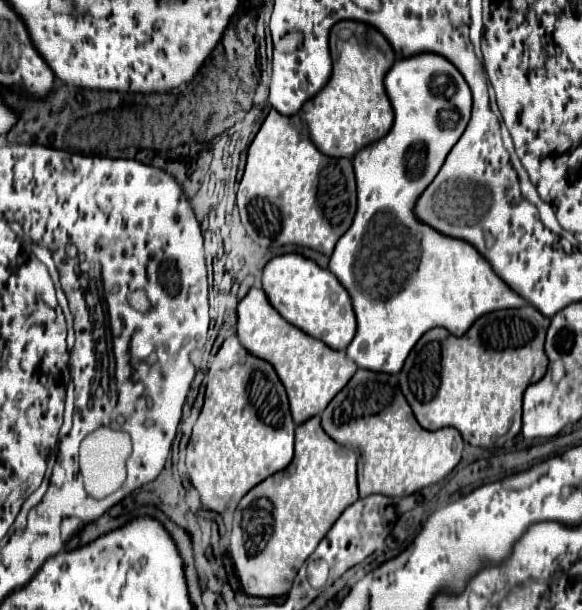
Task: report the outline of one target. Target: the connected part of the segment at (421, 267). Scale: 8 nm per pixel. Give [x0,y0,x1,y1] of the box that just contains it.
[328,52,526,374]

